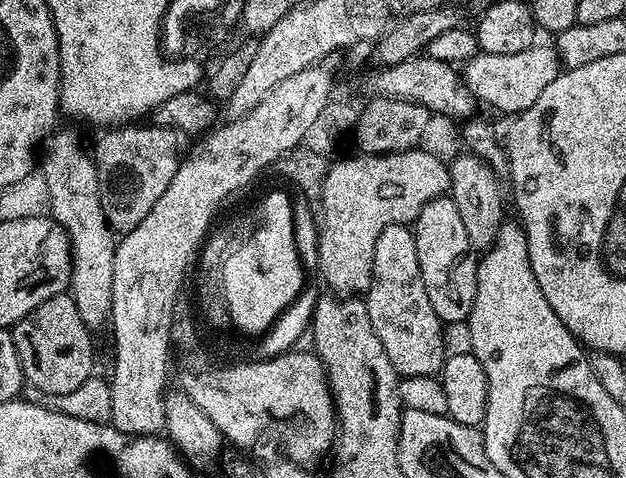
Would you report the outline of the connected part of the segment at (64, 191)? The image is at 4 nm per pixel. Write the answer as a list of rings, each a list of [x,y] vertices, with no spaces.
[[[69,127],[61,131],[56,130],[50,136],[48,145],[48,152],[41,164],[41,170],[47,181],[50,216],[64,227],[65,233],[69,236],[69,245],[72,247],[72,279],[69,294],[75,299],[80,318],[85,325],[91,331],[97,331],[97,328],[104,324],[106,326],[109,321],[114,289],[114,251],[117,239],[114,230],[106,222],[106,216],[103,215],[96,161],[86,148],[83,149],[78,133]]]

